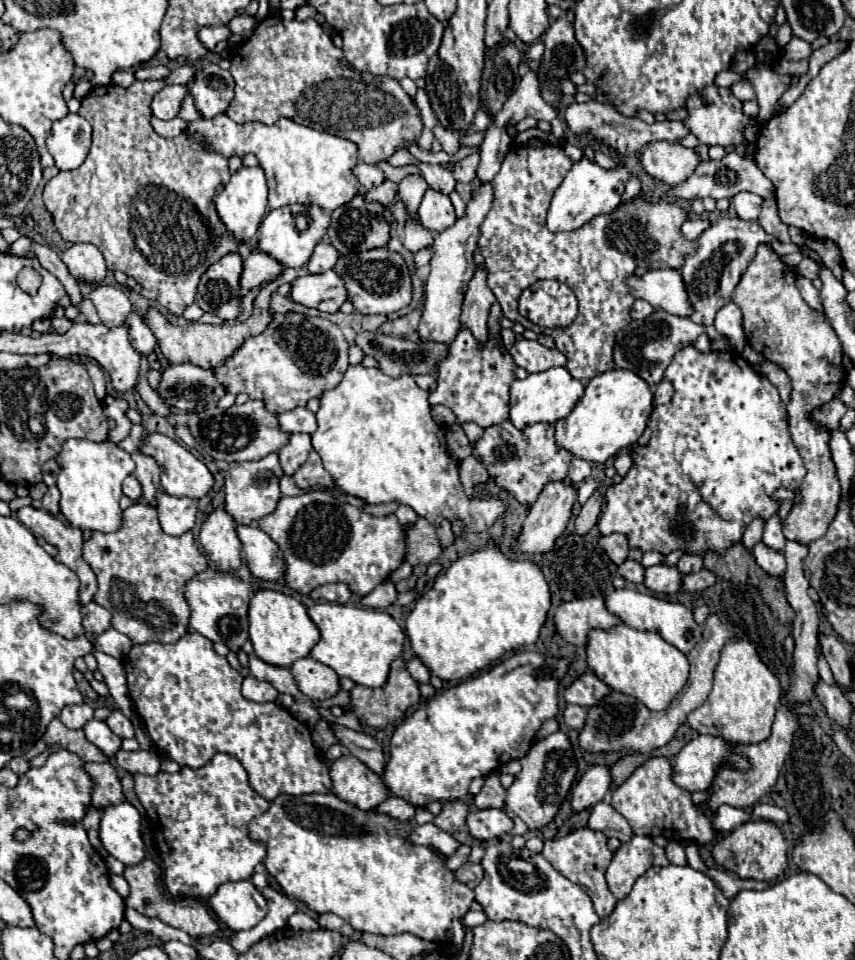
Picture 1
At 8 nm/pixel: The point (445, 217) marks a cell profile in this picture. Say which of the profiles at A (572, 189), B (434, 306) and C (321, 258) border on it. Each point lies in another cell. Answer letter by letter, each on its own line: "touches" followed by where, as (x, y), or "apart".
A: apart
B: touches (446, 228)
C: apart

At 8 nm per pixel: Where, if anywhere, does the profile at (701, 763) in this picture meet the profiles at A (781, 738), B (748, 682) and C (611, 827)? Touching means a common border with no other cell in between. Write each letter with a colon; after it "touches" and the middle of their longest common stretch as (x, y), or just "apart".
A: touches (732, 764)
B: touches (715, 736)
C: apart

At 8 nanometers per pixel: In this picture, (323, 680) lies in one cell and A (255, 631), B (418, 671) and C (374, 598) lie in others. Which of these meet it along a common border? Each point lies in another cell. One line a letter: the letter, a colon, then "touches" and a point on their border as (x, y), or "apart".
A: touches (298, 658)
B: apart
C: apart

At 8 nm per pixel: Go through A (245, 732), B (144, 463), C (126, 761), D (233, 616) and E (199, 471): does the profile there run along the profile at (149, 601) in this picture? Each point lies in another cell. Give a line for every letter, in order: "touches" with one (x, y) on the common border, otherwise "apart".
A: touches (162, 642)
B: touches (148, 503)
C: apart
D: touches (185, 598)
E: apart

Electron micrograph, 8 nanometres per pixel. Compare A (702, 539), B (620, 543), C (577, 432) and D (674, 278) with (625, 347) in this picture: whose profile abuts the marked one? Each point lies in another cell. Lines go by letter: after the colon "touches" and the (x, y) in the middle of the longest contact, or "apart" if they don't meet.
A: touches (673, 356)
B: apart
C: touches (636, 374)
D: touches (671, 313)

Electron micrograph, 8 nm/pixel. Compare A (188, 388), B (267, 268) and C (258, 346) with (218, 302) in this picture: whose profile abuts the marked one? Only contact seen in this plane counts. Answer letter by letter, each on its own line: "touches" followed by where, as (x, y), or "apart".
A: apart
B: touches (240, 277)
C: apart

